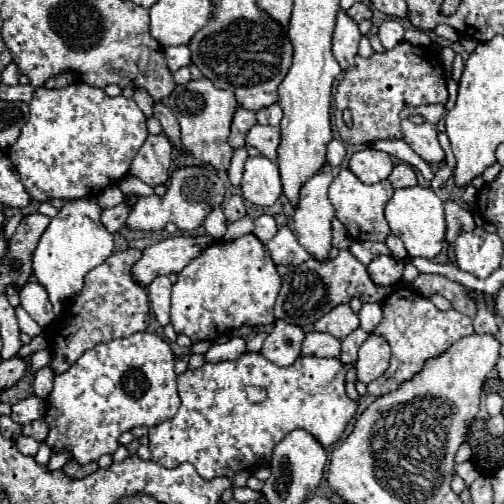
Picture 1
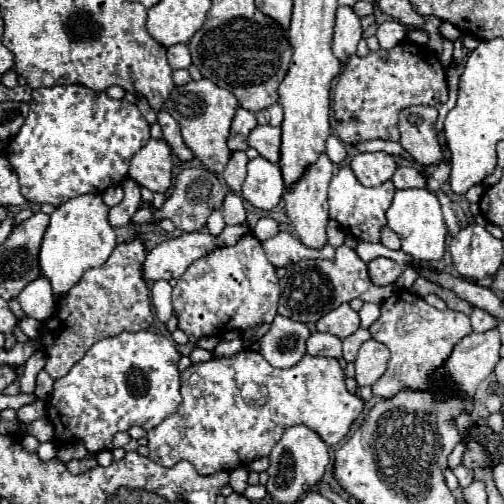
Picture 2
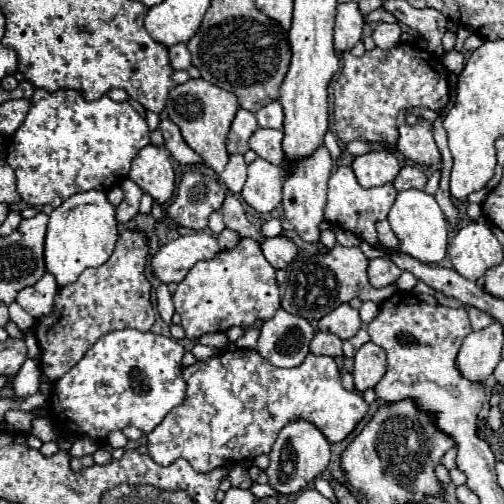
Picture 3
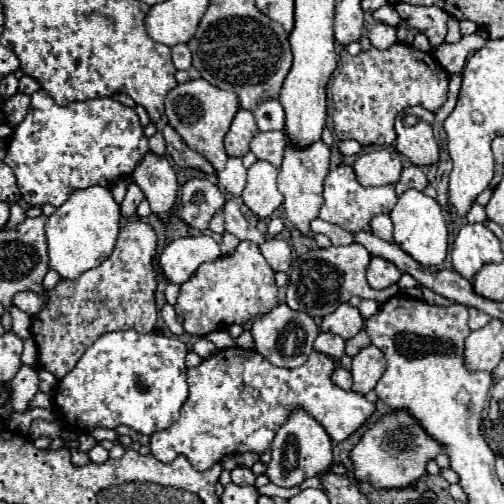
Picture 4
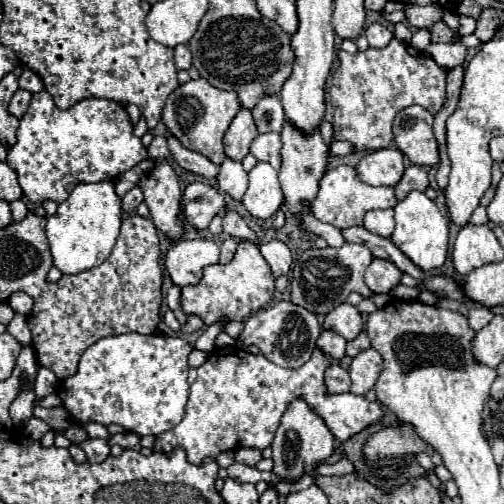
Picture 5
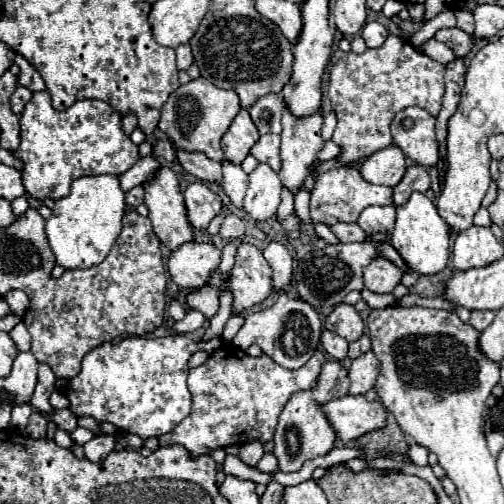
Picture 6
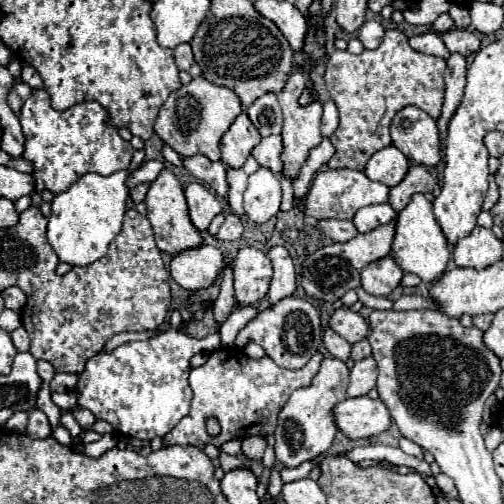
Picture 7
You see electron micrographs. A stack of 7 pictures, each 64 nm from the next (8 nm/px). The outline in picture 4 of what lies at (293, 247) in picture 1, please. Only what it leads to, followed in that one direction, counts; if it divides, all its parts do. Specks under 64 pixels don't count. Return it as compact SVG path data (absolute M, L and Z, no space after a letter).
M272 238L272 240L266 240L262 246L262 256L268 260L268 264L272 266L274 272L286 272L290 268L290 262L292 262L292 248L286 240L280 240L280 238Z

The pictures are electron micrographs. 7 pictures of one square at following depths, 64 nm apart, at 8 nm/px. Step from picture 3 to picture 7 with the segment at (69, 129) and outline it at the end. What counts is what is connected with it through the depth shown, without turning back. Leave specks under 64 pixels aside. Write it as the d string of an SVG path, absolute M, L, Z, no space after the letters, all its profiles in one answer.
M34 90L20 110L20 126L24 132L24 152L22 158L32 162L34 190L40 194L50 190L54 196L62 194L88 172L102 176L128 170L134 148L130 142L122 140L118 128L110 124L110 114L98 102L80 102L72 108L58 112L50 106L50 96L46 90Z

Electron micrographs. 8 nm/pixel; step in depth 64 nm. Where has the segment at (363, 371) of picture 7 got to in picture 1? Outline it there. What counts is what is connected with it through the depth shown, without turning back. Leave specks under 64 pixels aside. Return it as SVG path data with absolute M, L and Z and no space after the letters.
M370 334L368 340L358 350L358 362L356 362L358 380L364 384L376 380L386 372L388 362L390 362L388 342L376 334Z

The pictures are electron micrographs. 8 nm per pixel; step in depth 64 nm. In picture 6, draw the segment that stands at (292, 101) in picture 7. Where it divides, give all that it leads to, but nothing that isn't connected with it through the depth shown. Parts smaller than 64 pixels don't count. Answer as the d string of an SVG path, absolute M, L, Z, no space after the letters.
M284 108L284 116L282 116L282 146L280 146L280 158L282 158L282 170L280 170L280 180L282 186L286 186L292 194L296 194L300 188L312 192L314 188L314 174L316 174L316 166L318 162L318 152L324 146L324 140L320 138L320 126L322 126L322 116L320 114L312 114L306 116L304 120L294 118L288 108Z

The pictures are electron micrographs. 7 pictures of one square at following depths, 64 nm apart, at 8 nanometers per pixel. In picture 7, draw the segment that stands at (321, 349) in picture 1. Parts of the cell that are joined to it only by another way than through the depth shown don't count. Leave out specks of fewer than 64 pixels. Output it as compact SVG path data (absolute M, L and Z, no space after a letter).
M330 328L324 332L324 346L338 360L348 360L350 356L350 344Z

